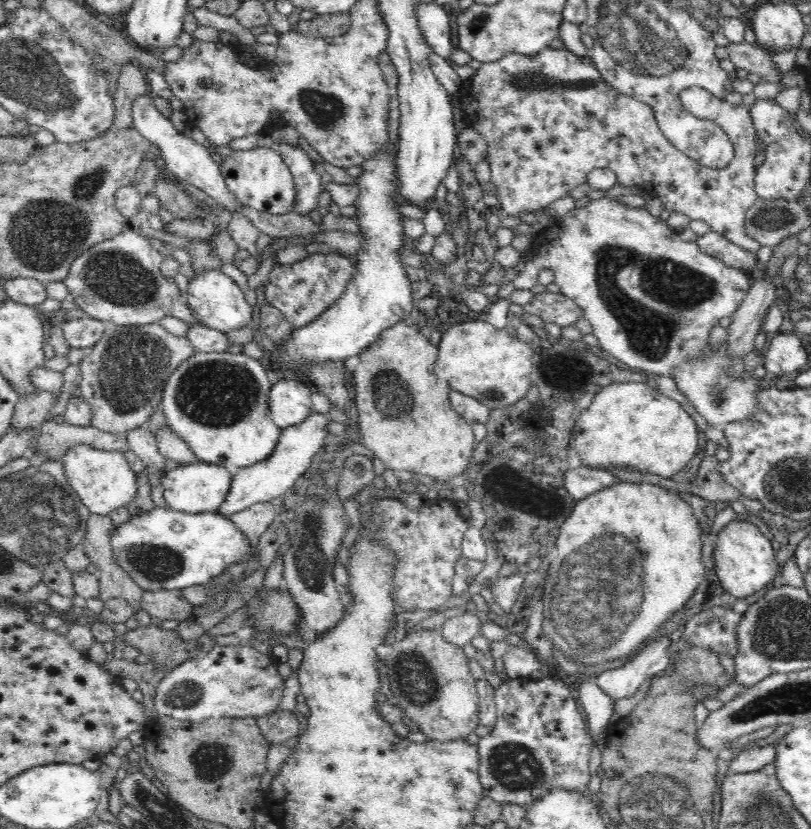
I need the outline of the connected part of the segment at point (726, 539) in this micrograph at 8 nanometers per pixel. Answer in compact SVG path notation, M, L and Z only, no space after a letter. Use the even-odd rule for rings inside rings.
M731 521L717 533L713 559L722 588L736 598L745 598L766 586L771 587L776 572L780 570L773 543L749 521Z

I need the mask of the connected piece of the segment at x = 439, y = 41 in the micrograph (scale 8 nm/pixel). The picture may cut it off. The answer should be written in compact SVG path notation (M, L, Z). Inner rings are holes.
M420 1L415 13L426 44L438 56L450 58L453 49L450 41L450 16L442 9L442 5Z

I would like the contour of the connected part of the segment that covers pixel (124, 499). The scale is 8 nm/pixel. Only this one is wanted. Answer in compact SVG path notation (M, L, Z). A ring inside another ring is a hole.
M78 444L62 456L62 463L70 486L91 514L110 515L116 510L128 508L136 498L137 475L120 451L100 450L87 444Z

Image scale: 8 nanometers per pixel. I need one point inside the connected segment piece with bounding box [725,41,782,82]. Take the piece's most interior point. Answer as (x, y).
(746, 56)

